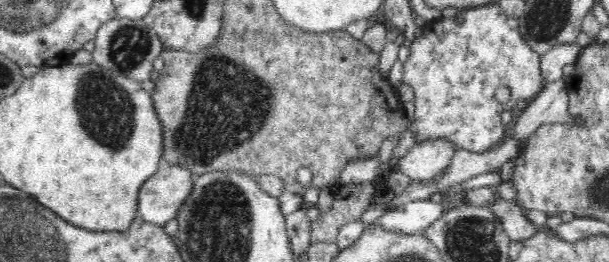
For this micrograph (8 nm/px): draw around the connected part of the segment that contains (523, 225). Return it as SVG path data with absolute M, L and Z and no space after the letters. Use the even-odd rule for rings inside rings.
M498 198L489 206L501 223L505 234L513 240L523 240L539 230L527 218L527 212L515 204L514 200Z

